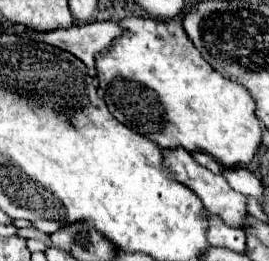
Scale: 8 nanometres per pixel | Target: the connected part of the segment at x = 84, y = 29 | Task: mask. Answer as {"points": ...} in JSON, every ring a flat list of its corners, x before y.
{"points":[[114,21,102,23,80,23,68,29,54,29,54,31,34,31,30,29,30,37,36,41,44,41,58,49,64,49,76,55,84,65,94,67,94,55,108,49,110,41,122,35,122,29]]}

